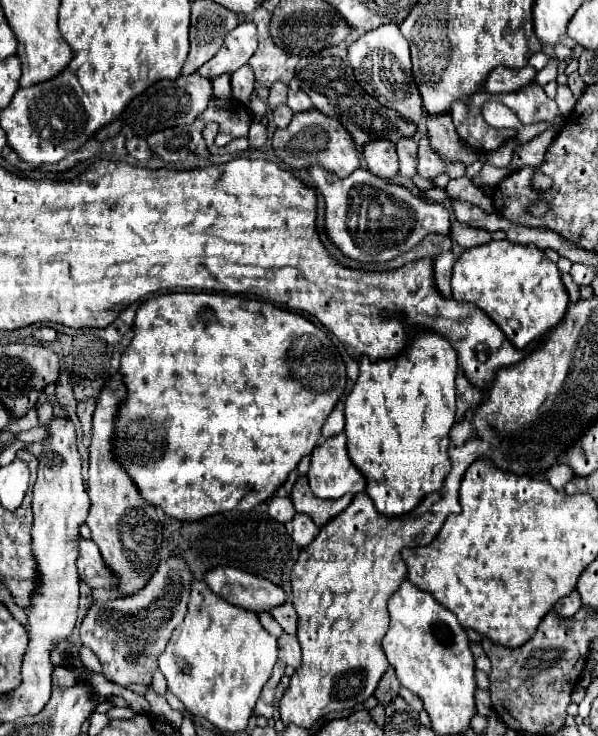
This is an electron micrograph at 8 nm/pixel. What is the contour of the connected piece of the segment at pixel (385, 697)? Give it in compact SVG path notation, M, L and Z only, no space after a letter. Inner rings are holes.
M391 667L391 669L383 675L381 683L377 685L377 691L375 691L377 701L379 701L383 707L387 707L389 701L391 701L393 697L397 697L399 687L401 687L401 685L399 685L399 679L397 679L397 675L395 675L395 669Z

